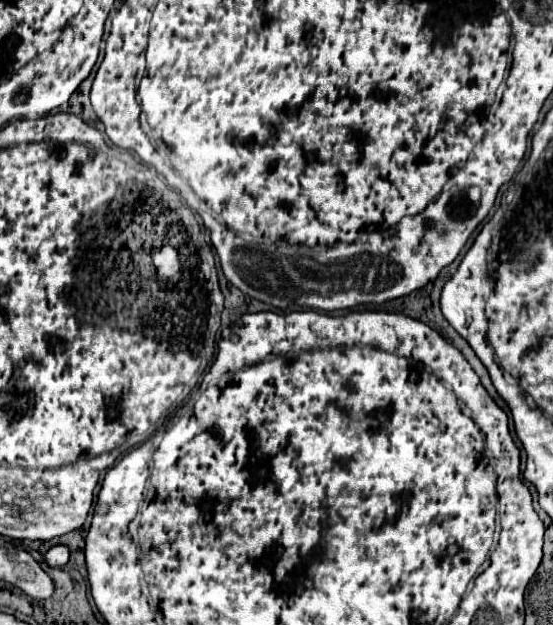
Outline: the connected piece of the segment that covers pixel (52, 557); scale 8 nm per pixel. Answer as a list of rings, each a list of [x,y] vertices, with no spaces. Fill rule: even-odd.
[[[53,546],[47,554],[45,554],[45,562],[51,568],[63,568],[69,562],[69,548],[67,546]]]

